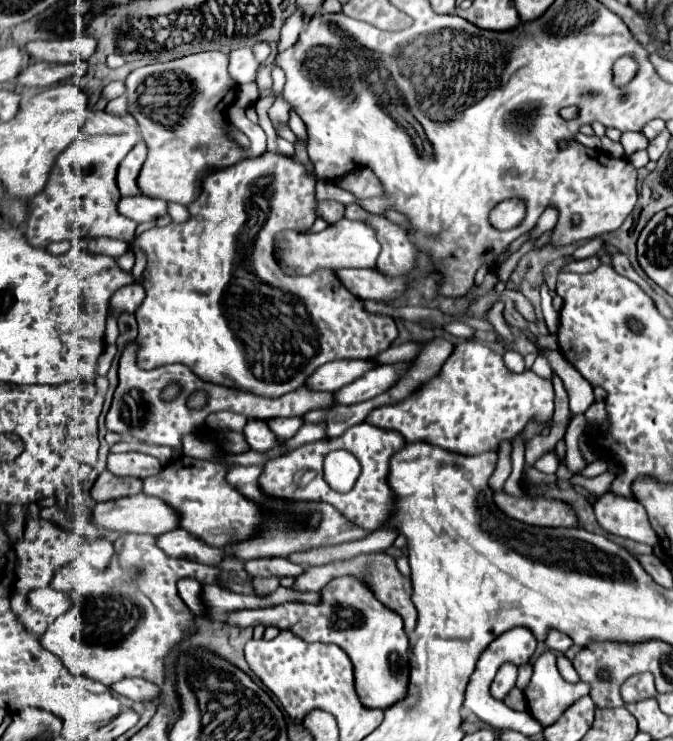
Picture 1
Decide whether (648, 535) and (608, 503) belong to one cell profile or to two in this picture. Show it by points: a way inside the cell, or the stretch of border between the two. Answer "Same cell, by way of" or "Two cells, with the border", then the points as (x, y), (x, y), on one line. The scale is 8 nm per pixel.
Same cell, by way of (626, 521)

